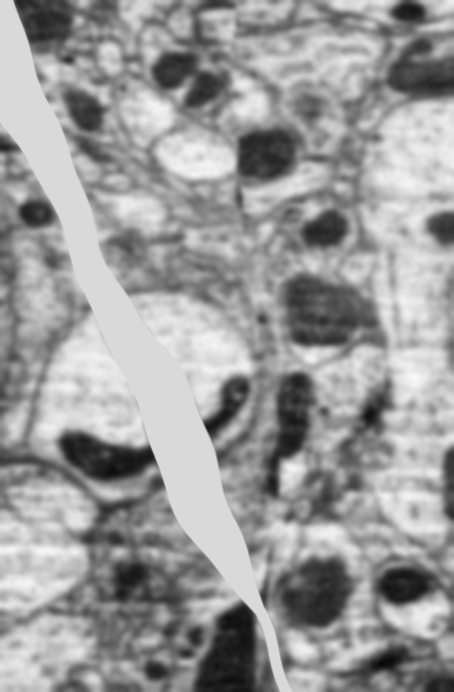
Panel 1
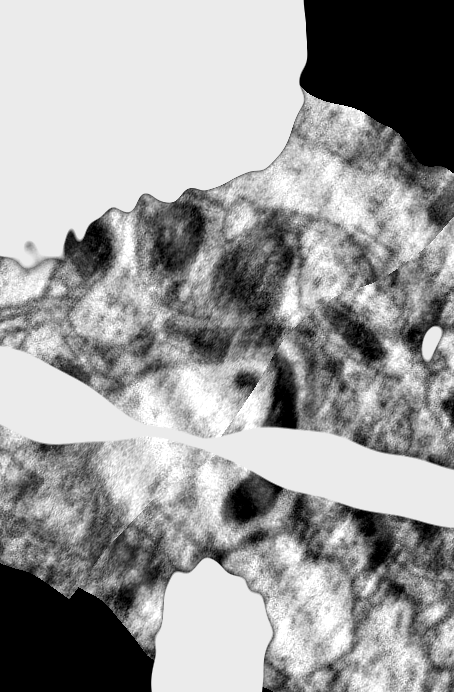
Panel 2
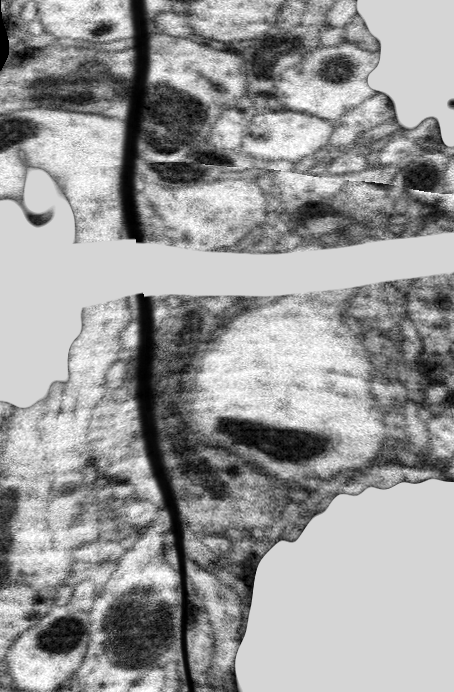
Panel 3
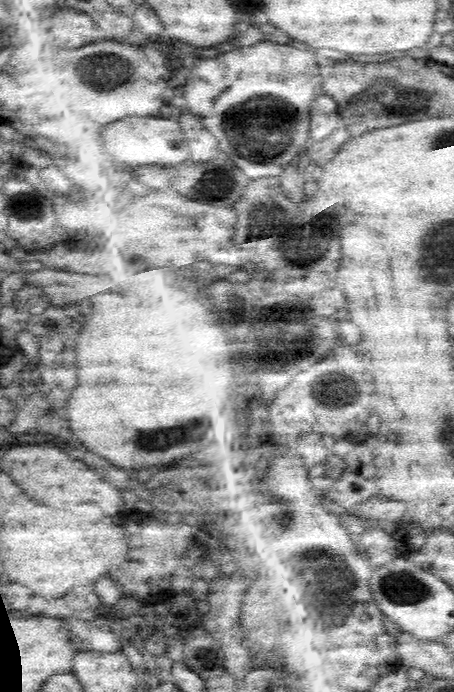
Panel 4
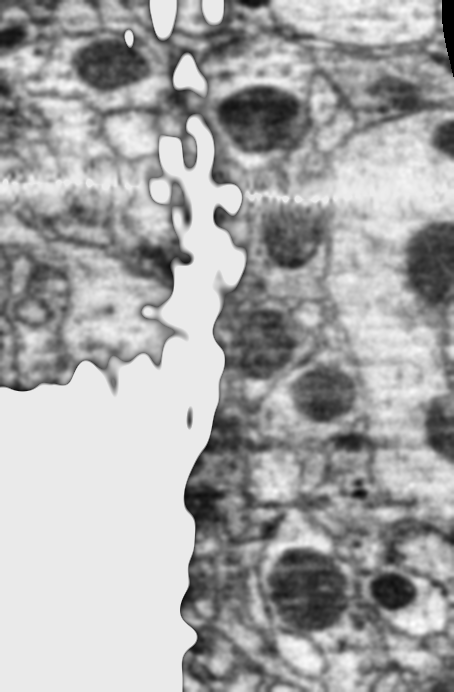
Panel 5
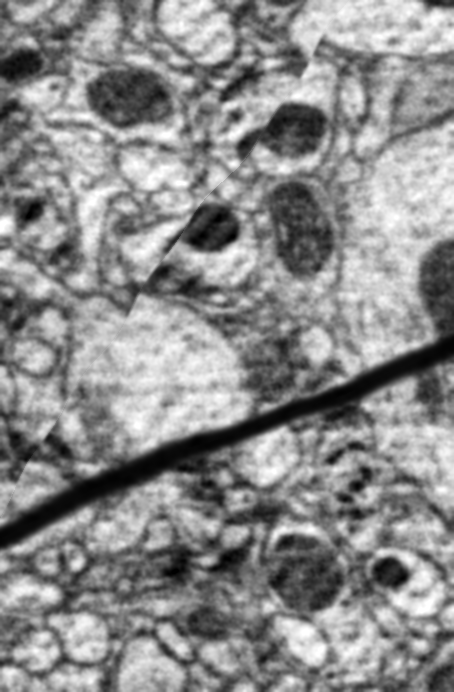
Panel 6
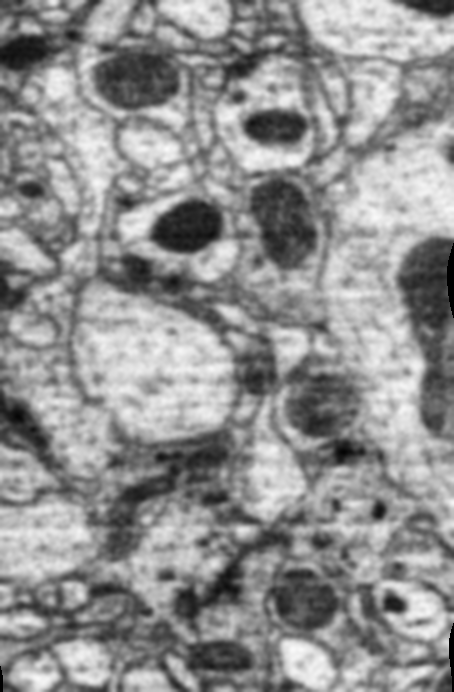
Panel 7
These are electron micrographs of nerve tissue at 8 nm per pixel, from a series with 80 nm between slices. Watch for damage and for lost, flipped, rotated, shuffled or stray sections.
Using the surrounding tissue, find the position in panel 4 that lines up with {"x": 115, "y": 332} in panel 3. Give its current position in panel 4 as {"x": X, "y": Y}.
{"x": 354, "y": 290}

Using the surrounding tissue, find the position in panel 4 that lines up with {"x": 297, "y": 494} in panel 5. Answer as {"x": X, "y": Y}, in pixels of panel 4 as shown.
{"x": 307, "y": 491}

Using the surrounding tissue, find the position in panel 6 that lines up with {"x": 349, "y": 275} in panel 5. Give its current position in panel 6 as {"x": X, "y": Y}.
{"x": 364, "y": 293}

